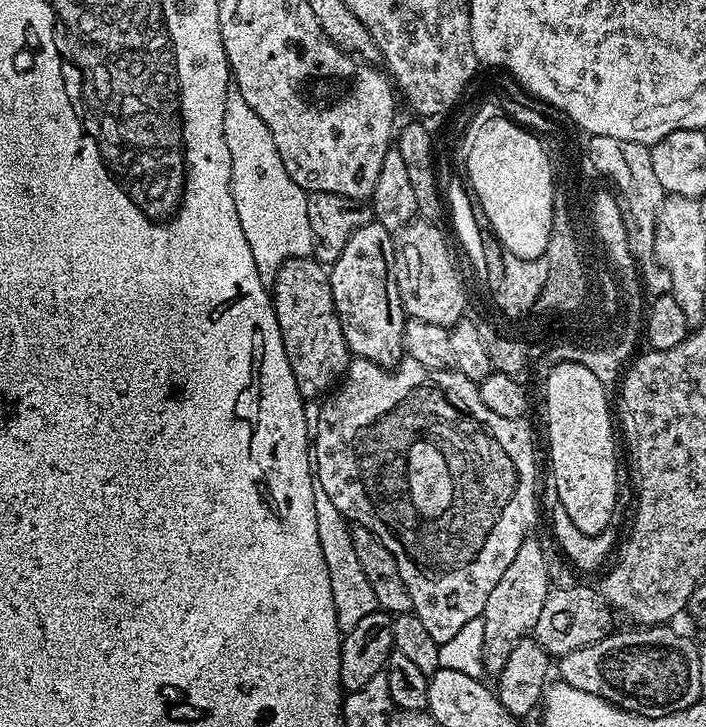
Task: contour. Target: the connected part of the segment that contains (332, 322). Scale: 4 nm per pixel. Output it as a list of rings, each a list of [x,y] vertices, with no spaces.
[[[295,256],[277,270],[270,284],[272,305],[278,318],[286,358],[290,362],[290,370],[294,370],[298,390],[301,396],[305,398],[320,395],[320,397],[323,397],[347,372],[350,363],[348,343],[346,343],[342,334],[342,326],[334,306],[334,294],[328,281],[328,274],[329,269],[319,260],[307,256]]]

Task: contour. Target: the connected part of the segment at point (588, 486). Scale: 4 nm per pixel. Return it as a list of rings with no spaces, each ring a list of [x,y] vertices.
[[[562,361],[548,370],[546,377],[548,377],[548,385],[544,388],[544,404],[548,407],[548,460],[552,463],[552,476],[556,479],[555,499],[562,506],[562,510],[566,510],[566,514],[570,514],[570,518],[574,521],[574,526],[578,526],[578,530],[582,530],[582,534],[598,534],[598,530],[606,530],[613,527],[612,515],[616,512],[616,495],[620,492],[620,472],[616,469],[616,440],[618,444],[618,432],[614,427],[613,409],[612,412],[608,409],[608,393],[610,392],[597,376],[578,361]]]

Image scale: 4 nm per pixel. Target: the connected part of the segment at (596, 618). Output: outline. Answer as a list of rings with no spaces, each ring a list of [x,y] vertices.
[[[568,584],[565,588],[553,587],[548,593],[546,602],[542,606],[542,614],[538,614],[534,625],[534,638],[544,647],[549,657],[559,658],[568,652],[573,652],[579,648],[584,648],[588,644],[596,644],[603,640],[608,628],[608,612],[610,608],[602,599],[601,593],[592,588],[587,588],[584,584]]]

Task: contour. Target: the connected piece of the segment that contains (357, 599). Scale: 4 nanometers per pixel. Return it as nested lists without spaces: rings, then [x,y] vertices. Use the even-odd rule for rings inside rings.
[[[314,483],[314,510],[318,518],[318,542],[322,542],[322,558],[326,558],[326,570],[330,570],[330,590],[334,590],[334,610],[338,618],[341,633],[349,632],[366,614],[377,611],[374,589],[370,586],[370,578],[366,578],[366,570],[362,570],[362,562],[354,550],[352,528],[349,521],[326,498],[326,490]]]

